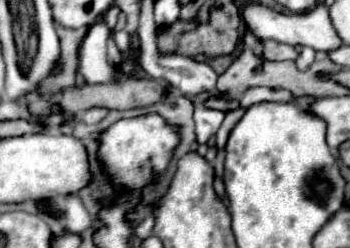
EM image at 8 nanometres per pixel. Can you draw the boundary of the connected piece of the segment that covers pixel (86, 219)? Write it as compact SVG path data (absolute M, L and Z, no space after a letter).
M77 194L65 198L65 226L67 232L83 232L91 226L91 216Z

